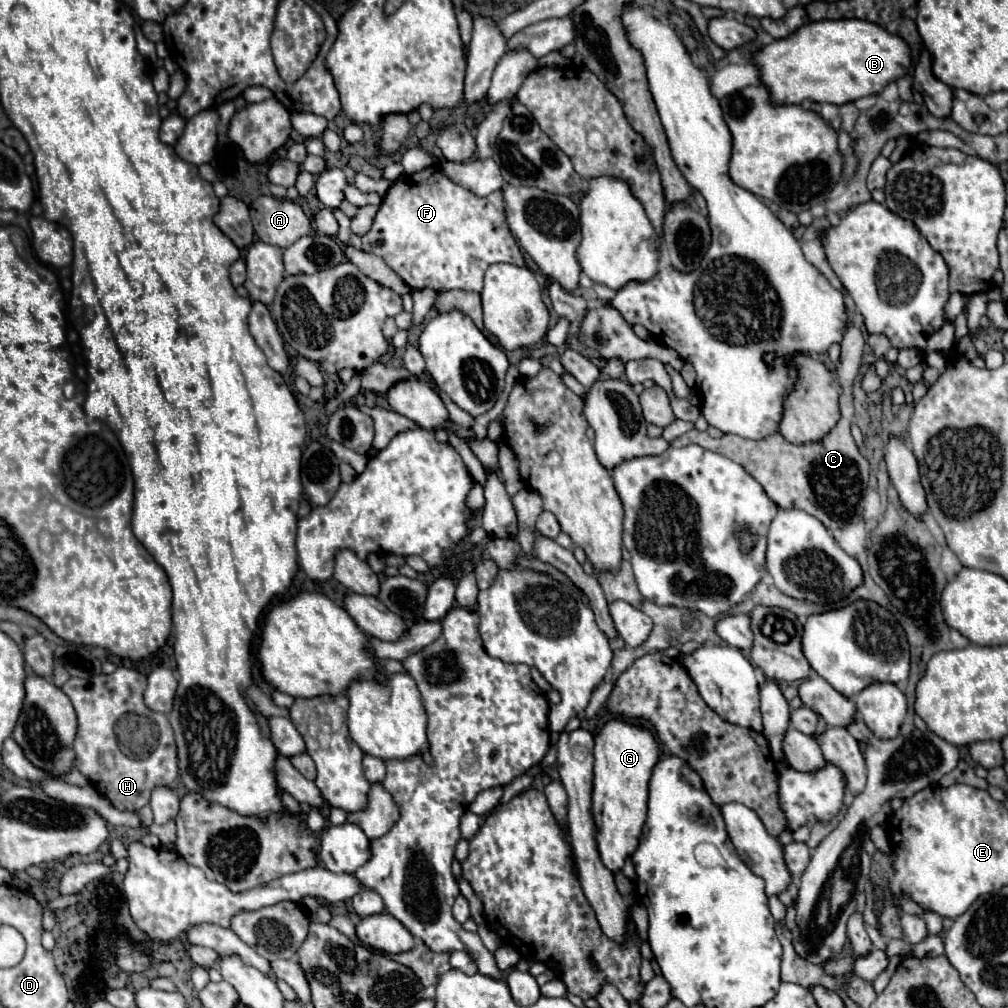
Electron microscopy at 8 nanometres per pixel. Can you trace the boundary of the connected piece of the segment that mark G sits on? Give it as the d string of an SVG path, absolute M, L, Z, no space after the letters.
M610 720L596 736L592 818L596 824L596 844L602 864L612 870L612 874L622 870L626 858L630 858L638 846L648 812L648 782L658 758L660 754L654 736L640 726Z

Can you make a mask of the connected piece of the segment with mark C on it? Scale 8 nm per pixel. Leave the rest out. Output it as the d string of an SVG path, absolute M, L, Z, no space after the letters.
M848 310L848 316L850 324L842 340L840 364L836 364L836 382L840 384L840 420L822 440L808 444L792 444L784 440L780 432L774 432L772 436L762 440L748 440L736 434L724 434L722 438L716 440L708 432L700 432L694 428L678 436L670 444L680 448L692 442L700 444L706 450L722 454L744 466L744 470L762 484L770 500L774 500L780 508L800 508L816 516L828 530L840 528L850 516L856 514L858 504L862 500L862 492L868 488L868 472L870 472L868 460L862 456L850 434L850 420L854 414L852 384L862 364L864 338L862 332L852 322L852 310Z

